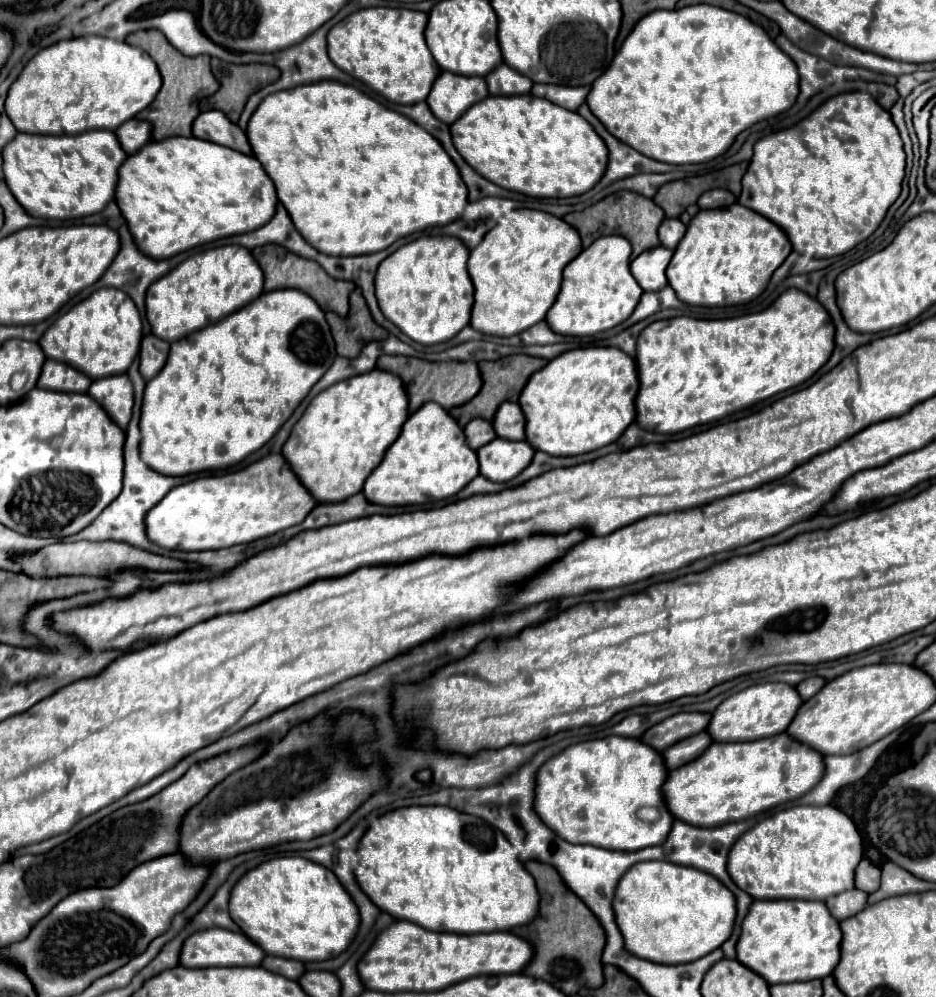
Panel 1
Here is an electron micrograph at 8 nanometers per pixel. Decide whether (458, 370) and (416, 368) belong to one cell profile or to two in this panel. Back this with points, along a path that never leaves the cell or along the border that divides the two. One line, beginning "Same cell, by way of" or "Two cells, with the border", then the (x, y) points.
Same cell, by way of (437, 371)

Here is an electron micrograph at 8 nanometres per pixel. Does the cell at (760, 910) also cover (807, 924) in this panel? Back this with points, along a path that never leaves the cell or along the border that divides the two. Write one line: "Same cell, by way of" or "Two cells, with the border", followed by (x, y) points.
Same cell, by way of (785, 910), (795, 925)

